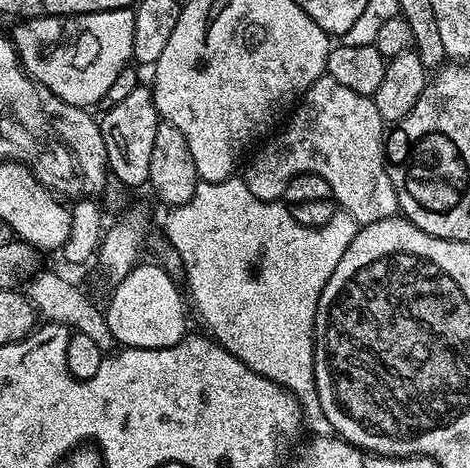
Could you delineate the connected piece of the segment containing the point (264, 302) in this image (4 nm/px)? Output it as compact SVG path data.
M241 176L224 178L221 182L198 181L195 196L191 196L187 204L172 207L168 213L165 218L168 245L181 260L188 301L192 309L194 306L201 313L213 341L243 360L247 368L259 372L284 390L290 390L299 400L304 421L313 425L312 433L318 438L330 437L333 429L327 416L323 416L319 388L315 388L315 312L319 296L335 268L339 268L339 260L343 260L343 254L357 234L359 223L349 214L337 212L332 221L323 226L305 226L295 221L288 207L280 201L264 202L251 196Z

